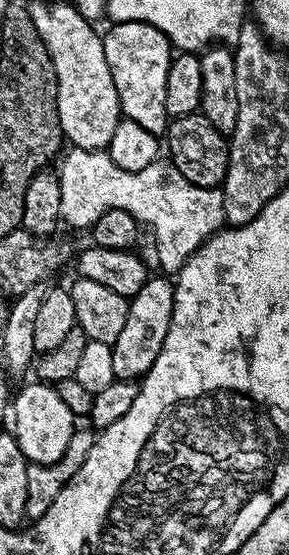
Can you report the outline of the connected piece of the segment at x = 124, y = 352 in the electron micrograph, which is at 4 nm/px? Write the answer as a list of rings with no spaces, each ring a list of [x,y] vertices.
[[[148,276],[145,287],[141,287],[141,291],[137,291],[137,295],[130,298],[129,315],[125,315],[125,328],[121,330],[117,343],[111,346],[116,381],[138,382],[153,367],[153,363],[157,363],[157,355],[161,355],[165,335],[169,335],[171,326],[175,287],[166,276],[158,276]]]

